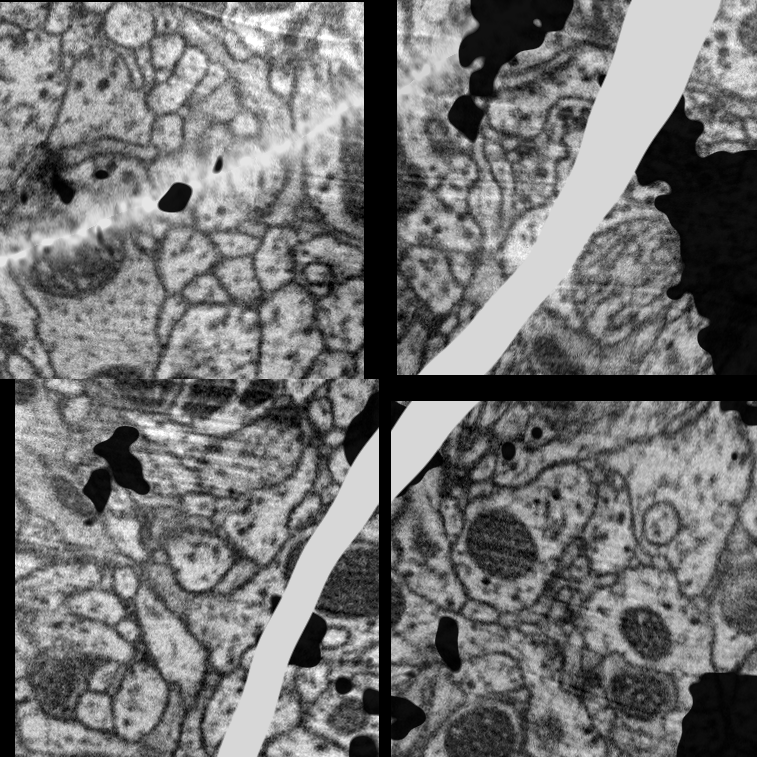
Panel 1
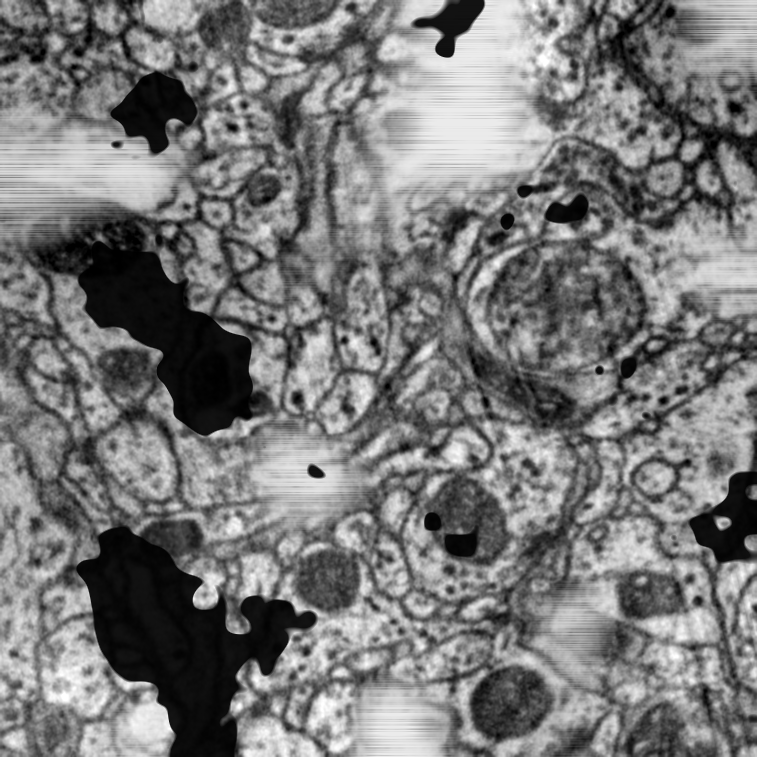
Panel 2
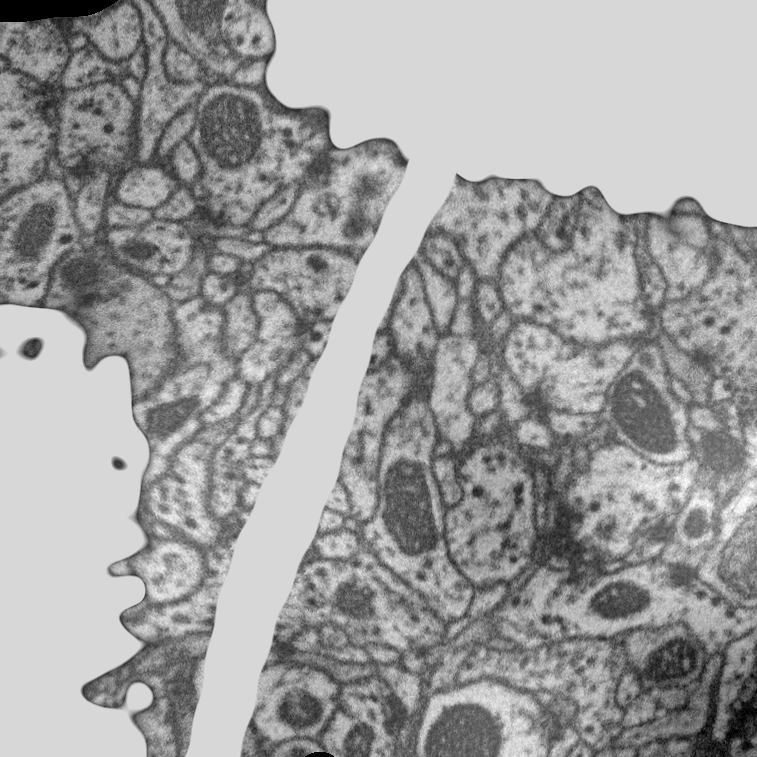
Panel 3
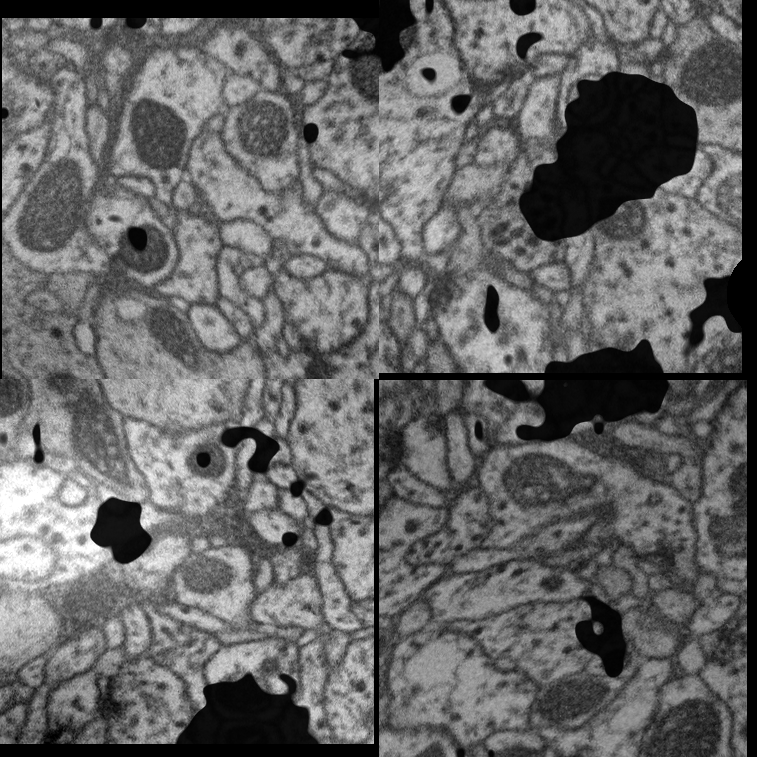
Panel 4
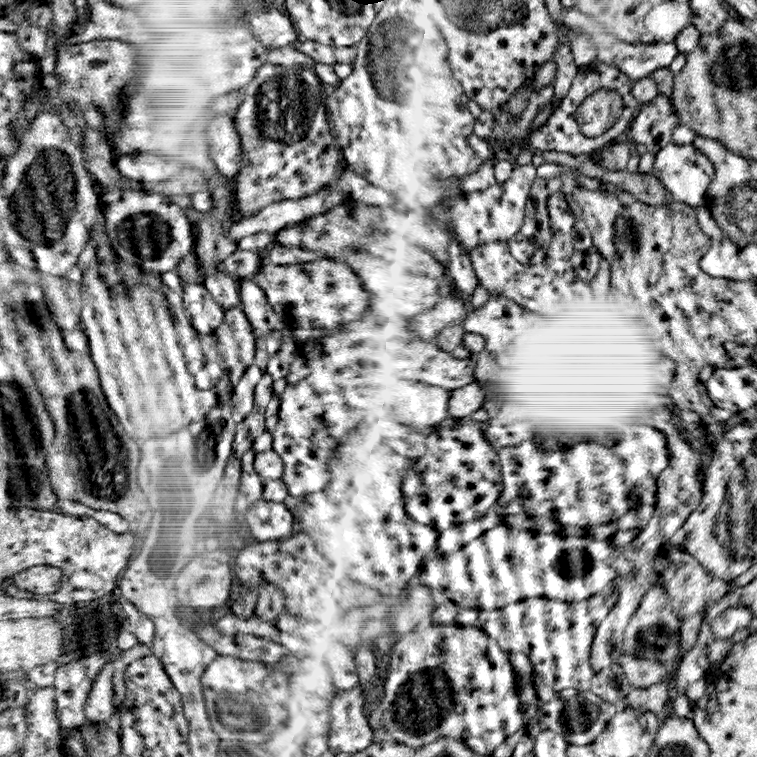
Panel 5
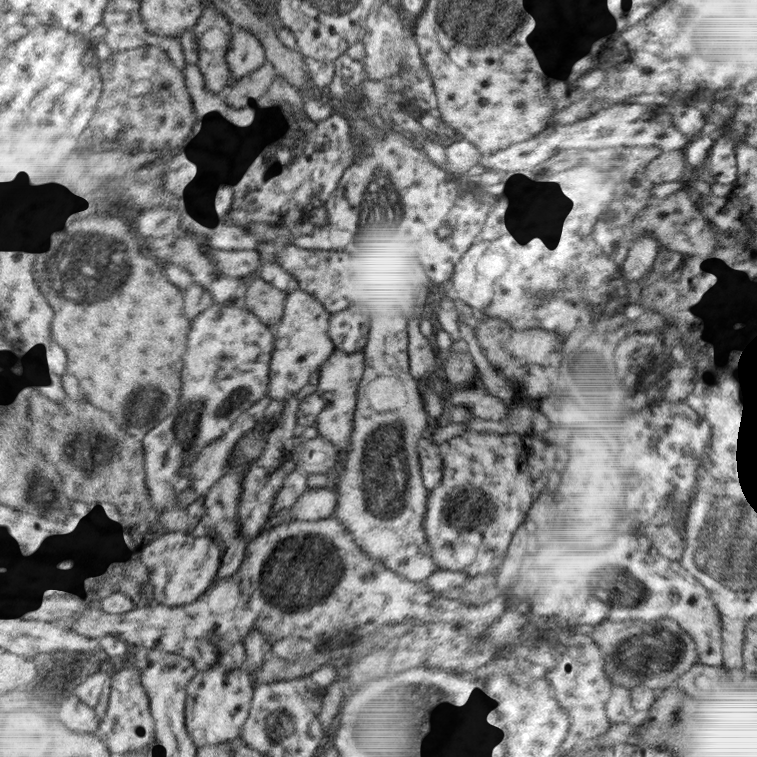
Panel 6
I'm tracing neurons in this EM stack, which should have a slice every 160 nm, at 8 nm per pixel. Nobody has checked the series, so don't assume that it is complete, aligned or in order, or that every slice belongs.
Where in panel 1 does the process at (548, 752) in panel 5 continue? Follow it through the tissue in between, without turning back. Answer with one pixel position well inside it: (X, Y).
(358, 586)

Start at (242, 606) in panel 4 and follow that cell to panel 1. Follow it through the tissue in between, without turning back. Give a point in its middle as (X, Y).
(202, 563)

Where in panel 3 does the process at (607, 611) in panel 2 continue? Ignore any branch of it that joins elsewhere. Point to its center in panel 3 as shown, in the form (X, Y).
(549, 607)

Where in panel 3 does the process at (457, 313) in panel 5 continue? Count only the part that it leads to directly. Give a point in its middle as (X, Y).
(451, 384)

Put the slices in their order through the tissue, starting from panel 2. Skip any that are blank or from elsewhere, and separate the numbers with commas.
2, 1, 6, 3, 5, 4

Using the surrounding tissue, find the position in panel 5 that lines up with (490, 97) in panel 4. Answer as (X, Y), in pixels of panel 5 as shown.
(491, 121)

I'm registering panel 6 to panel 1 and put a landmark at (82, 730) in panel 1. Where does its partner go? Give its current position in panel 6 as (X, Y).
(69, 739)

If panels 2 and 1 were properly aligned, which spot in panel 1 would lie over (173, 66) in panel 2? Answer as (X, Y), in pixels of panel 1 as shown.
(157, 56)

